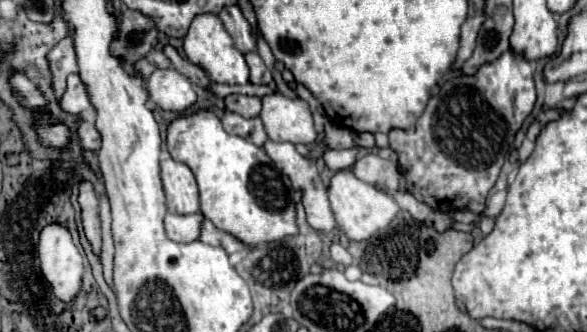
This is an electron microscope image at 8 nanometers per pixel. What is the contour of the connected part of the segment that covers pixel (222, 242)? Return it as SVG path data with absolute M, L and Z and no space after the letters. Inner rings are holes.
M203 220L199 240L205 242L205 244L211 244L211 246L221 246L221 248L225 248L229 254L247 248L245 244L241 244L241 242L239 242L237 238L233 238L231 234L227 234L227 232L223 232L223 230L219 230L219 228L215 228L213 222L209 222L209 220Z

